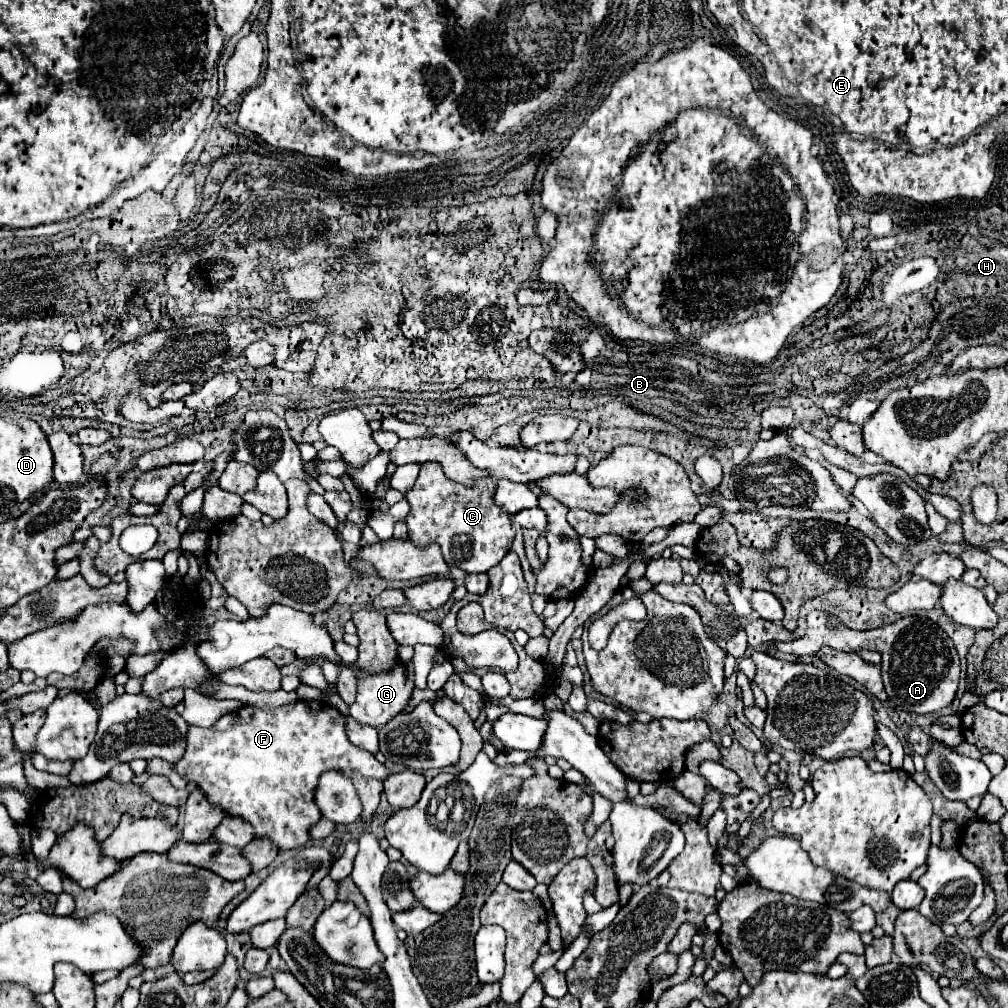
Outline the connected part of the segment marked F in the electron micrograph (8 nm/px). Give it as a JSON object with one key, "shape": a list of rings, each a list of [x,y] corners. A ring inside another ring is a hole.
{"shape":[[[296,701],[276,709],[242,705],[240,709],[222,715],[212,727],[190,725],[186,735],[186,753],[172,765],[184,781],[198,785],[212,807],[220,807],[226,815],[250,823],[254,839],[268,837],[280,851],[298,849],[310,841],[310,829],[322,817],[314,795],[324,771],[334,769],[346,777],[358,773],[366,779],[378,781],[386,781],[390,775],[390,769],[378,763],[372,753],[356,747],[348,739],[344,715],[336,707],[320,701]]]}

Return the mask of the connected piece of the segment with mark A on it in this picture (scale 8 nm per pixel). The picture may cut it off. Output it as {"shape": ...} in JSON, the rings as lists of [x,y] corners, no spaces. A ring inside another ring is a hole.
{"shape":[[[812,611],[808,613],[806,635],[792,643],[776,643],[778,651],[794,655],[814,655],[816,649],[828,645],[836,651],[874,649],[882,655],[882,679],[888,699],[908,713],[926,715],[948,707],[956,695],[960,681],[960,661],[950,637],[926,617],[902,617],[886,627],[872,631],[854,631],[846,627],[834,613]]]}

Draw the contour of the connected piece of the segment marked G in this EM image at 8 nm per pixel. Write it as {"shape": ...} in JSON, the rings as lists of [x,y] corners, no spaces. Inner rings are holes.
{"shape":[[[400,663],[396,669],[386,673],[356,673],[356,677],[358,677],[358,695],[354,705],[350,707],[350,717],[354,721],[378,729],[378,725],[386,725],[394,715],[406,709],[410,693],[414,689],[412,663]]]}

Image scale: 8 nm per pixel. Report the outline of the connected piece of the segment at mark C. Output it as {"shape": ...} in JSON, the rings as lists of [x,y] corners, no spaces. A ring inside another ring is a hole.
{"shape":[[[434,461],[420,465],[420,475],[406,493],[410,503],[410,513],[406,515],[408,537],[420,547],[428,541],[438,543],[448,565],[460,567],[466,573],[486,573],[504,559],[514,539],[510,515],[492,501],[494,489],[496,485],[488,477],[466,487],[448,479]]]}

